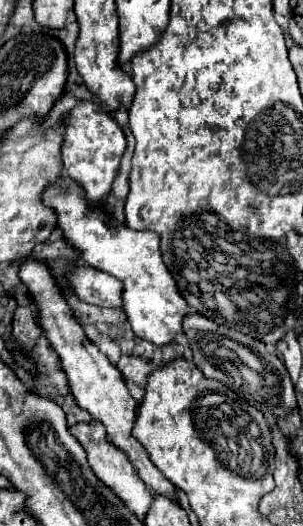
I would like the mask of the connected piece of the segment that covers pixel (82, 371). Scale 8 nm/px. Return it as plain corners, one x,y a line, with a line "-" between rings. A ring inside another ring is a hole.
23,259
19,277
37,301
37,307
41,311
41,327
45,329
45,335
47,335
51,347
55,349
55,353
61,359
61,367
67,375
69,389
71,389
77,405
81,409
89,411
93,419
97,419
105,425
109,441
127,453
129,461
133,463
133,467
137,469
139,477
143,479
143,483
147,485
147,489
151,493
159,493
159,495
167,495
167,497
177,499
175,487
159,473
159,469
155,469
155,465
151,465
151,461
147,461
147,453
143,453
143,445
139,445
139,441
135,441
135,437
131,433
133,423
135,423
137,401
127,391
119,369
115,365
111,365
109,359
85,337
81,325
71,315
71,311
69,311
65,299
61,297
61,291
55,285
55,279
47,271
47,267
35,259

